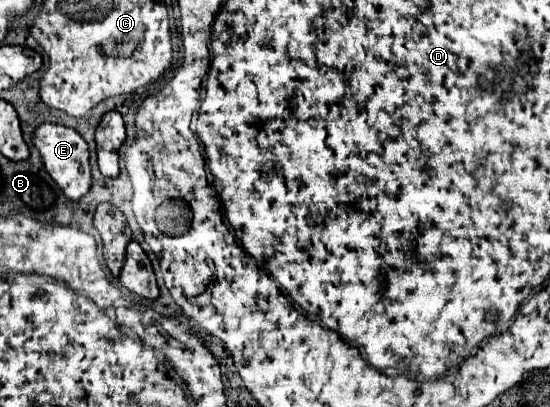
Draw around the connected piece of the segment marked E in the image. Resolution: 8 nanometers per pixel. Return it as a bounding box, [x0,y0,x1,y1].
[32,123,92,199]

